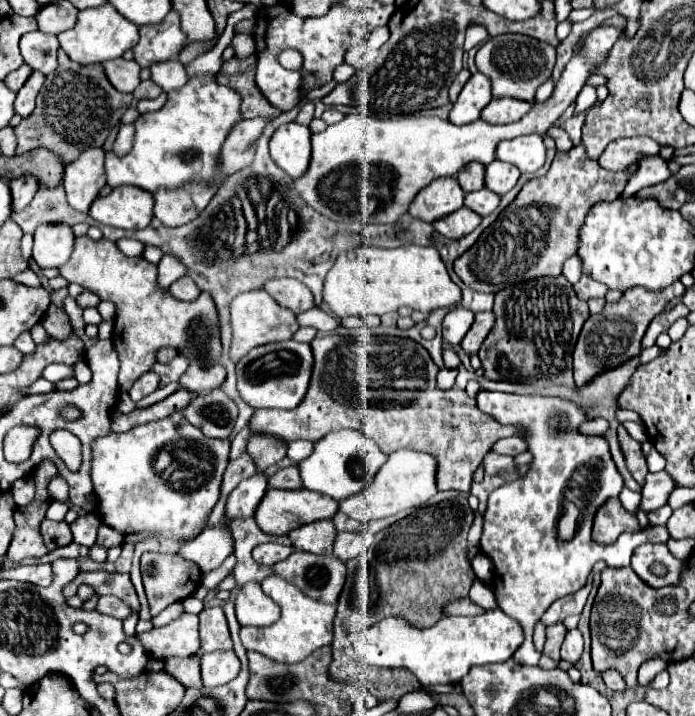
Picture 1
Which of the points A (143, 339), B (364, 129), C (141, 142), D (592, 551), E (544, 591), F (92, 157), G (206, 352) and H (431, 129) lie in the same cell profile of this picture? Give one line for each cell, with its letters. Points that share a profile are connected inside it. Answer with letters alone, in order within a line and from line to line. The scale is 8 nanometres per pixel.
A G
B H
C
D E
F

